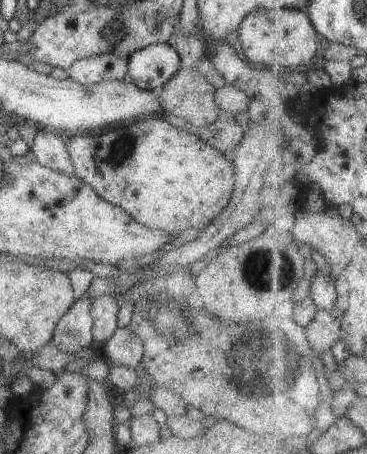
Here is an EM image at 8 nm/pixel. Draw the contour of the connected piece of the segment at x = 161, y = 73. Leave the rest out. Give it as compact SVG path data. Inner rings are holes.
M173 43L146 46L128 59L128 77L142 90L156 91L164 87L181 68L181 59Z

